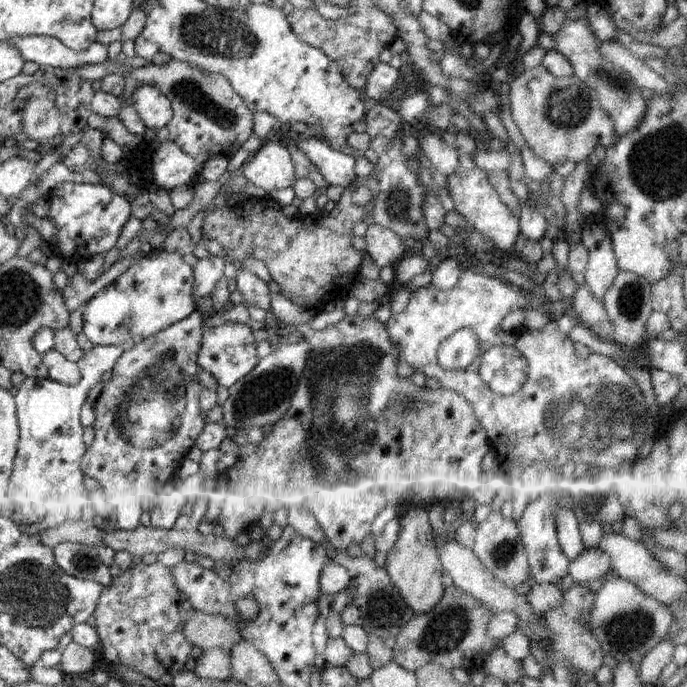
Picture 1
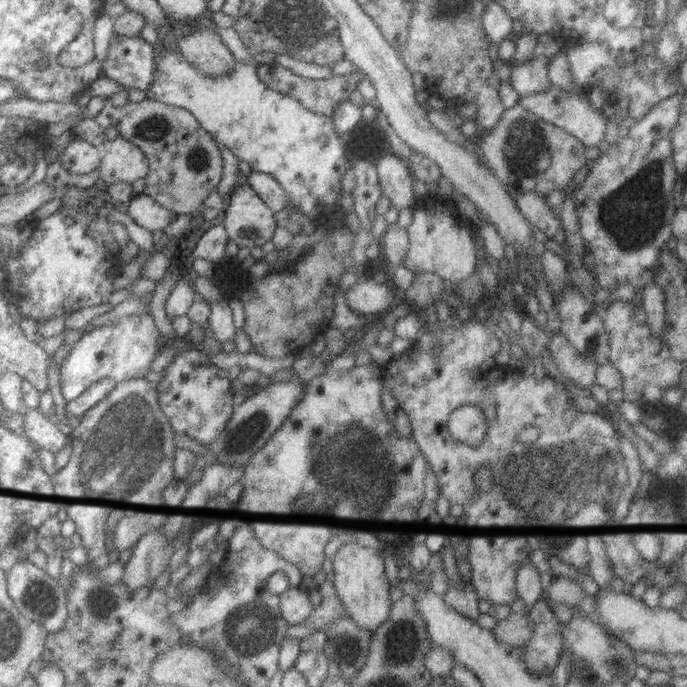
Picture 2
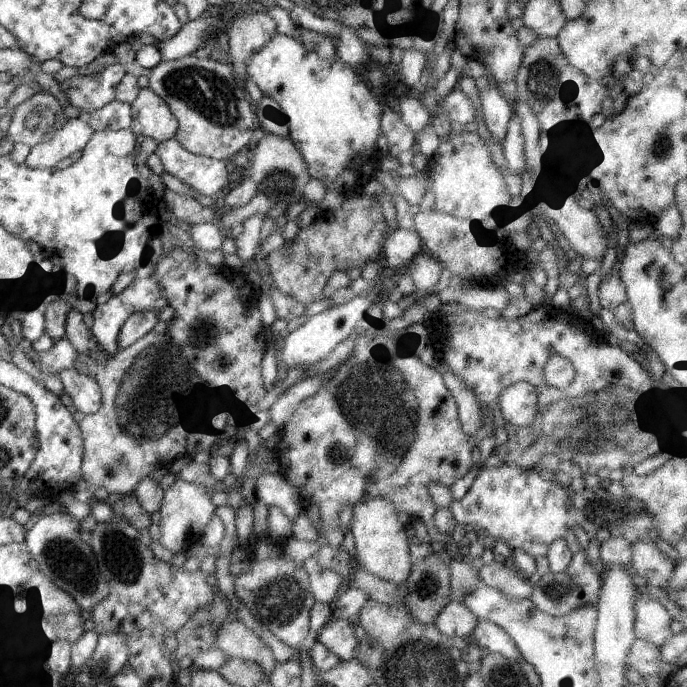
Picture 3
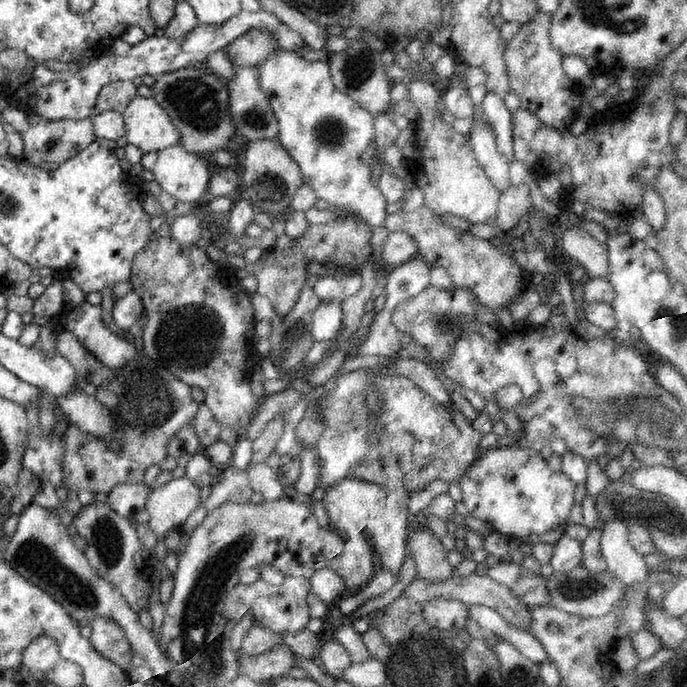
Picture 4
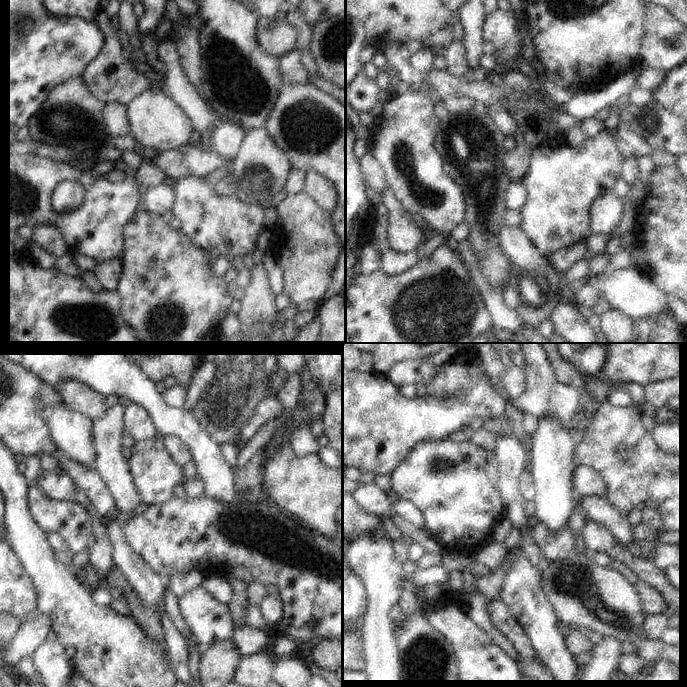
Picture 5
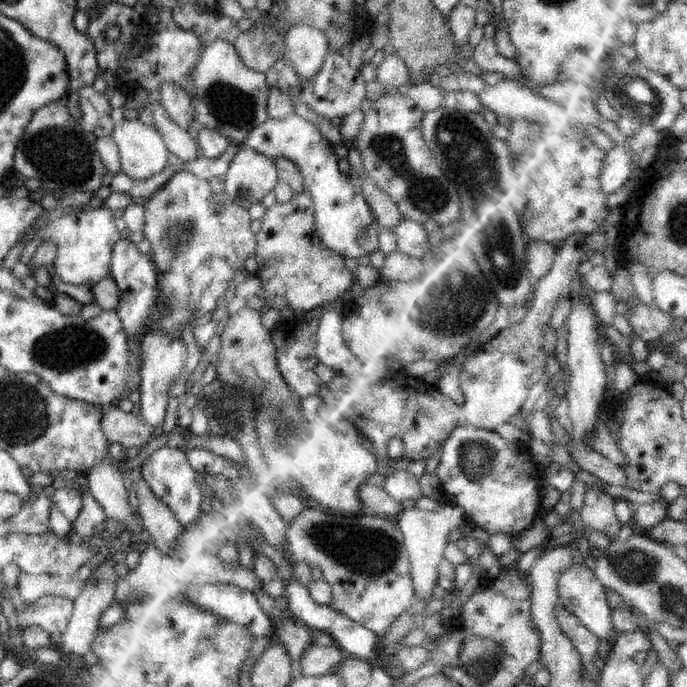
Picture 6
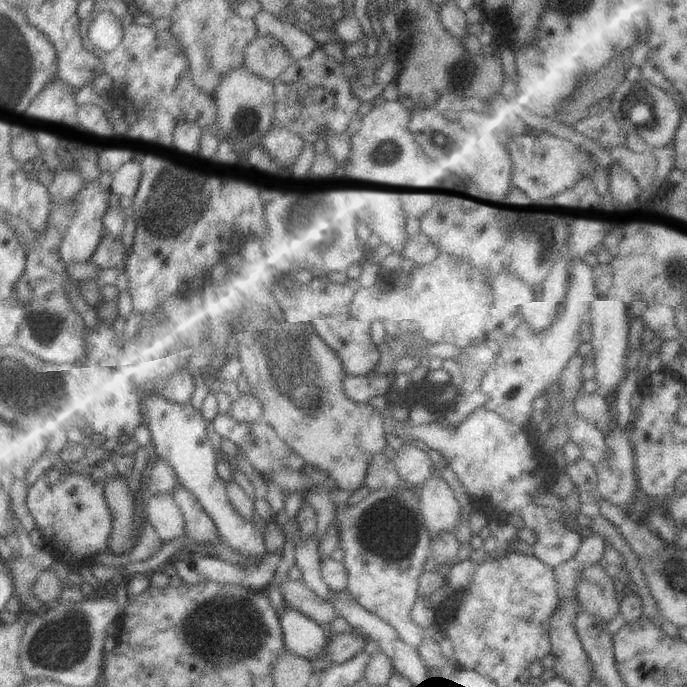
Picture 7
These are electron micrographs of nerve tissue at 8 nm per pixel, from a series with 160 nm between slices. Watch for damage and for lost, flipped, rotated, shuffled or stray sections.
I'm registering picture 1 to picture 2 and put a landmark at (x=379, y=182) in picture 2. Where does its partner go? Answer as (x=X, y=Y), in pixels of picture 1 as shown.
(x=403, y=133)

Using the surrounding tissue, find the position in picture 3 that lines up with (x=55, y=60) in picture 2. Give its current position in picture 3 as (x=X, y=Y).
(x=84, y=15)

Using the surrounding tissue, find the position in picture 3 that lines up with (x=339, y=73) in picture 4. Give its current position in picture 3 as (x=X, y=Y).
(x=347, y=68)

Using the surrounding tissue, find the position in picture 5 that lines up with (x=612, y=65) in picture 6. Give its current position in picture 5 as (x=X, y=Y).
(x=616, y=88)

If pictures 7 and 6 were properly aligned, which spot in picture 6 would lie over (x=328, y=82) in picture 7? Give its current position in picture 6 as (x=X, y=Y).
(x=322, y=69)

